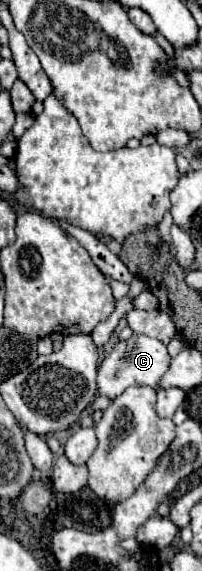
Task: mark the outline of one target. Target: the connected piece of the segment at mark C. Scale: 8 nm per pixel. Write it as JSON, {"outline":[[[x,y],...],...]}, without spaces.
{"outline":[[[133,333],[131,339],[119,341],[109,355],[99,365],[97,373],[97,395],[107,397],[107,399],[117,399],[127,387],[137,385],[137,387],[157,387],[161,377],[167,373],[171,365],[171,357],[167,353],[167,345],[161,343],[159,339],[147,337],[147,335],[137,335]]]}

